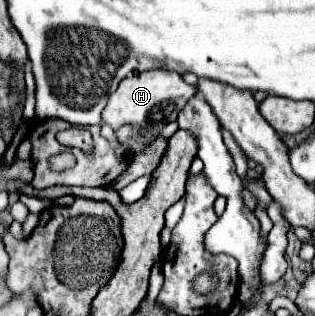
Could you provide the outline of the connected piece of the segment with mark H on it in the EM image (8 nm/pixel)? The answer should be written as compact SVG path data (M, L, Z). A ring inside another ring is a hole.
M153 68L135 76L127 76L119 82L119 88L115 90L115 94L109 96L109 102L103 110L103 122L109 124L113 130L123 124L131 124L145 132L145 136L151 136L167 122L177 120L177 114L187 104L187 98L193 98L195 94L197 88L187 84L177 72Z

